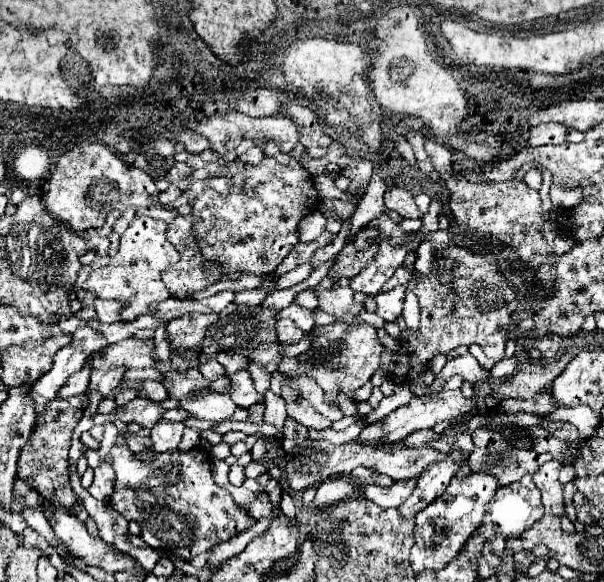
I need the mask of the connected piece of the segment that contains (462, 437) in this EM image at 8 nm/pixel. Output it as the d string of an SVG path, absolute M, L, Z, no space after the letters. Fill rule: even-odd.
M452 434L452 436L446 436L446 438L442 438L442 440L430 442L430 446L436 448L438 452L460 448L462 452L472 454L472 450L474 450L474 442L472 442L472 436L470 436L470 434Z

